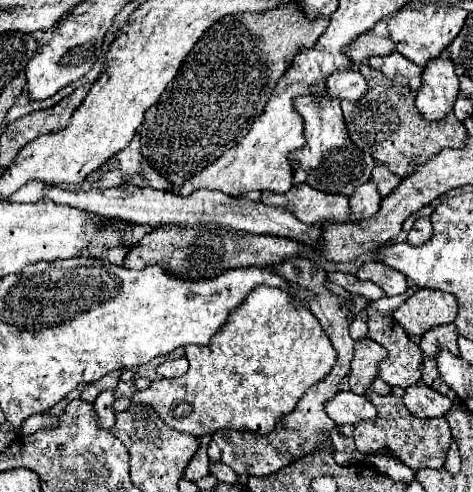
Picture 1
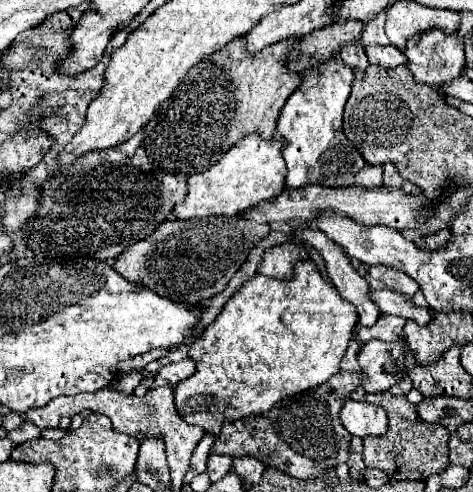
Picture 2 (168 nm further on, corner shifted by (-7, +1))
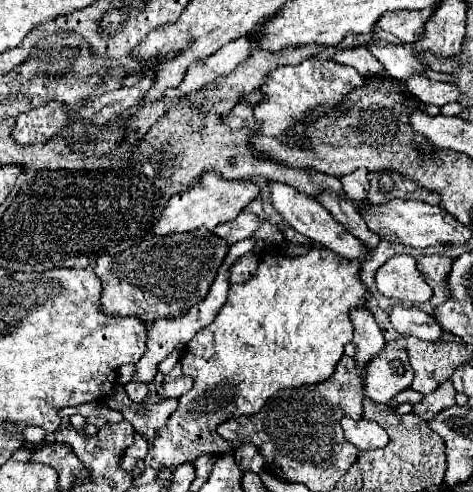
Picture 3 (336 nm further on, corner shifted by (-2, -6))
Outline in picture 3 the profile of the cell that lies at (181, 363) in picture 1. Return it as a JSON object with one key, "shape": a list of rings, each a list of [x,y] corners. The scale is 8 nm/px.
{"shape":[[[179,377],[175,381],[165,381],[161,384],[160,392],[165,399],[177,399],[193,385],[193,379],[191,377]]]}

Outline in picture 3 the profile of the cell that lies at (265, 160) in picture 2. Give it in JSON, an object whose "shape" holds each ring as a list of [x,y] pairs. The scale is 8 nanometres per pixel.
{"shape":[[[207,175],[207,179],[199,183],[199,187],[193,187],[191,191],[171,197],[159,219],[153,223],[151,233],[165,237],[171,233],[195,231],[199,227],[215,229],[217,225],[235,219],[257,195],[259,195],[259,187],[253,181],[225,181],[219,179],[219,175]]]}

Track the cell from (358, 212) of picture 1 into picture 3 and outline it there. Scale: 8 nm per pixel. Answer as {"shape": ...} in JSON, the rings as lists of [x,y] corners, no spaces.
{"shape":[[[357,169],[351,175],[343,175],[339,177],[343,183],[343,191],[351,201],[363,201],[367,197],[369,191],[369,179],[367,179],[367,171],[365,169]]]}

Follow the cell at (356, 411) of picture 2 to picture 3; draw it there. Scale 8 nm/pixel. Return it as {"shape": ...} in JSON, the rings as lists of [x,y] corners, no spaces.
{"shape":[[[343,417],[341,425],[345,431],[345,439],[353,443],[359,451],[367,451],[373,447],[385,447],[389,441],[387,433],[377,423],[371,423],[367,419],[353,421],[351,417]]]}

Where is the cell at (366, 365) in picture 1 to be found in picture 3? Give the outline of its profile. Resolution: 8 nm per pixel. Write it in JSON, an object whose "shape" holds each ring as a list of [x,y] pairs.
{"shape":[[[389,341],[379,359],[373,359],[365,371],[365,395],[375,403],[389,403],[397,393],[411,387],[413,367],[399,341]]]}

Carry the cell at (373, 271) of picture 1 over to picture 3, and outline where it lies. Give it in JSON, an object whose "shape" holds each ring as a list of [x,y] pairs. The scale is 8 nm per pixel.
{"shape":[[[395,255],[377,271],[377,287],[383,295],[407,305],[421,305],[433,297],[433,289],[425,283],[411,255]]]}

